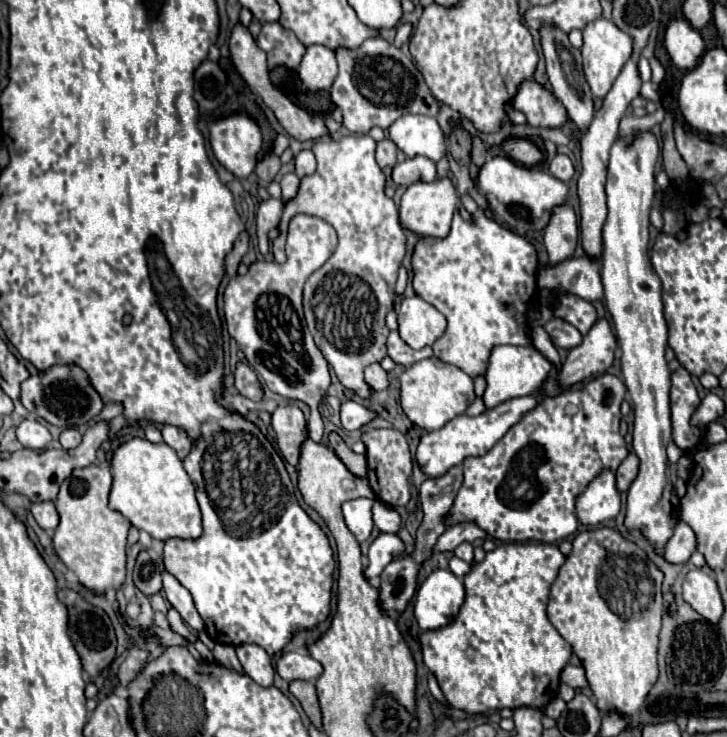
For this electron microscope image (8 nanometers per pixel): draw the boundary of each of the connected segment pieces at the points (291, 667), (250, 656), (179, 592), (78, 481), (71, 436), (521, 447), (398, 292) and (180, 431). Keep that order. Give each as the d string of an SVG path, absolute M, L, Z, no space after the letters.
M286 652L278 658L276 670L284 680L310 680L314 682L322 674L320 662L312 656L302 656L298 652Z
M240 644L240 646L236 646L236 654L238 654L238 660L240 660L244 672L254 682L260 682L260 686L270 686L272 684L274 668L272 668L270 656L266 654L266 650L262 646Z
M162 572L162 580L164 580L164 594L168 598L168 602L180 612L182 620L196 632L200 632L204 628L204 620L200 618L190 592L168 572Z
M90 464L74 470L62 484L56 496L56 510L60 524L54 532L54 552L72 570L80 584L92 594L106 594L110 588L118 590L126 580L126 536L130 522L108 506L112 474L108 468Z
M68 428L60 434L62 448L76 448L80 442L82 442L82 434L76 428Z
M600 374L596 376L594 380L586 382L584 388L580 390L568 390L568 392L562 392L558 396L546 396L542 398L534 410L526 412L522 416L520 422L516 422L504 436L502 440L496 442L496 446L484 454L484 456L470 456L462 462L464 466L464 484L456 496L456 502L454 502L454 508L452 508L452 514L448 518L448 524L458 524L458 522L476 522L482 530L486 530L492 538L500 540L500 542L524 542L524 540L536 540L536 542L558 542L558 540L564 540L566 536L572 536L576 530L578 530L578 518L576 518L576 510L574 510L574 504L576 504L576 498L584 492L584 488L604 470L612 470L616 472L616 468L620 466L620 462L628 456L628 448L626 448L626 442L624 438L620 436L620 420L622 420L622 414L620 414L620 406L624 402L624 396L626 396L626 386L624 382L614 376L614 374Z
M400 266L398 271L398 280L395 286L395 295L396 295L394 299L395 308L397 308L400 305L402 295L406 289L407 283L408 283L408 273L403 266Z
M166 424L162 428L162 436L164 436L164 442L178 452L180 458L186 458L186 454L192 450L192 438L188 436L188 432L184 428Z

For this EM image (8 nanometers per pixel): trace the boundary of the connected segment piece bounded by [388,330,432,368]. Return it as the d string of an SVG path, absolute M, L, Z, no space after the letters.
M394 330L394 332L390 332L390 336L388 336L388 356L390 356L396 364L408 368L408 366L412 366L412 364L418 362L418 360L430 358L430 356L432 356L432 348L426 346L426 348L422 348L422 350L414 350L414 348L410 348L410 346L400 338L400 334Z

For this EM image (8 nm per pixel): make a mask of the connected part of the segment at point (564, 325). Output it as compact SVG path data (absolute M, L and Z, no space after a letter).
M552 318L544 324L544 330L548 332L550 340L560 346L560 348L566 348L566 346L578 346L582 342L582 334L570 326L568 322L560 320L560 318Z

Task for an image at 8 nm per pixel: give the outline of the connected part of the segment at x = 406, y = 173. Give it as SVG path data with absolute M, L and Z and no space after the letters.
M408 158L404 162L398 162L394 168L392 168L392 180L394 184L404 184L404 186L410 186L412 182L418 182L418 180L424 180L424 182L430 182L432 178L436 178L436 164L434 162L428 162L428 158Z

